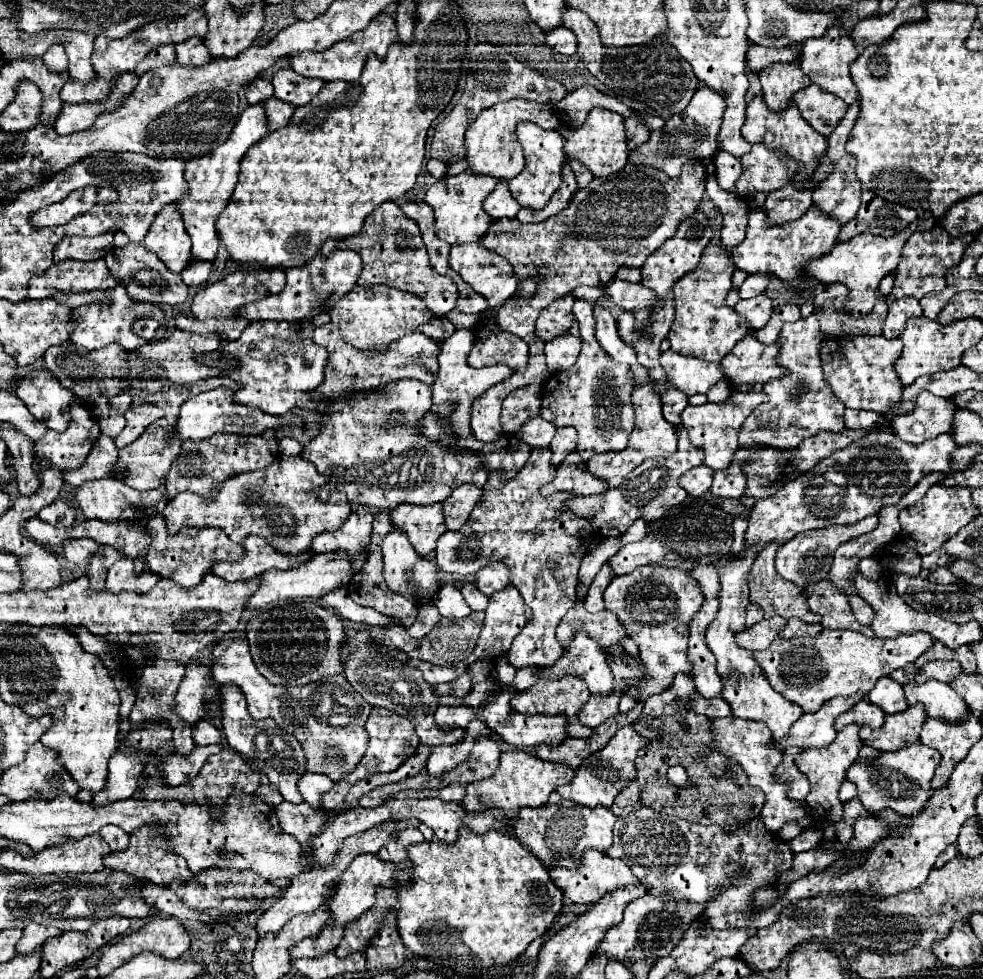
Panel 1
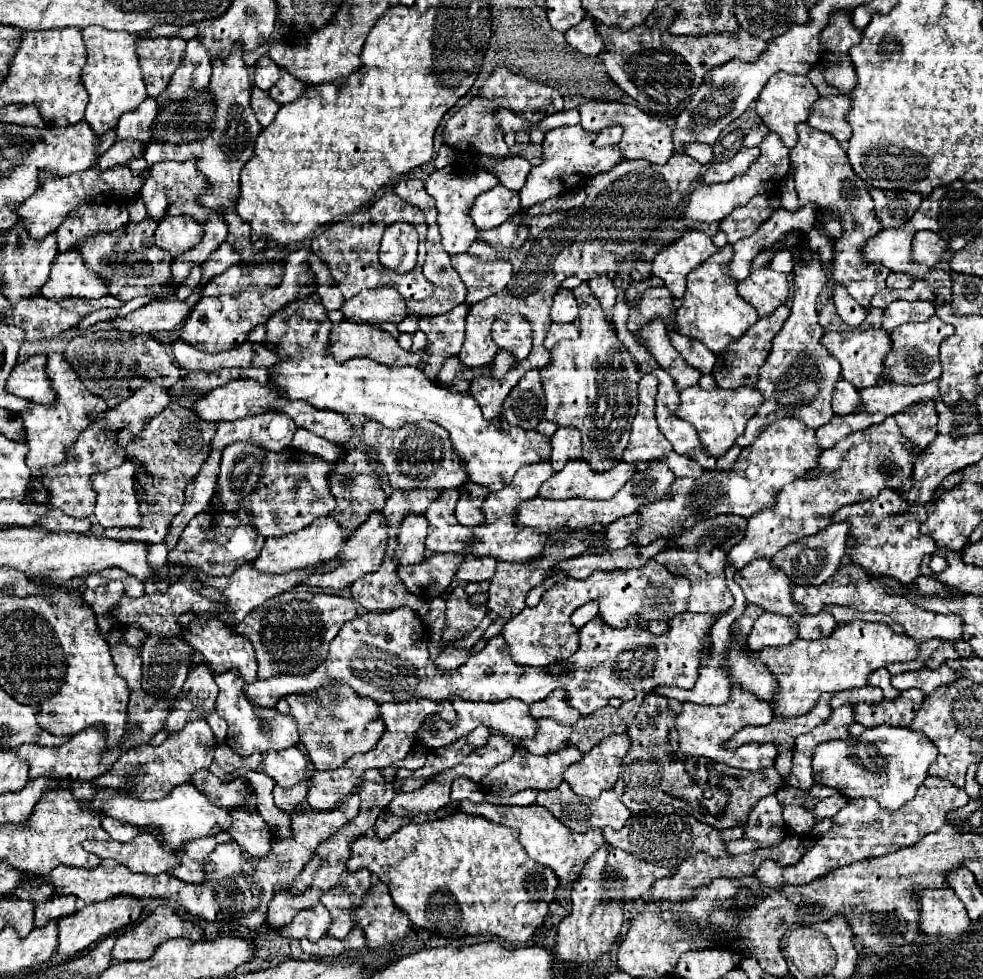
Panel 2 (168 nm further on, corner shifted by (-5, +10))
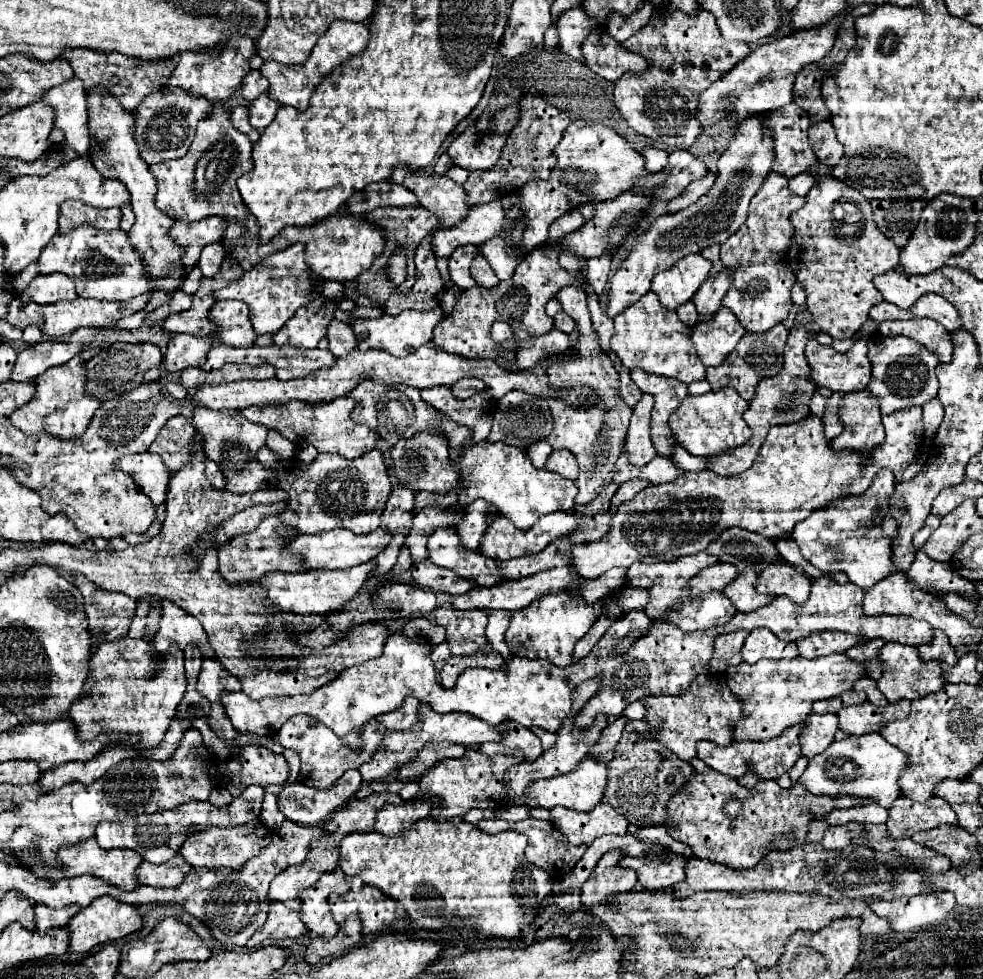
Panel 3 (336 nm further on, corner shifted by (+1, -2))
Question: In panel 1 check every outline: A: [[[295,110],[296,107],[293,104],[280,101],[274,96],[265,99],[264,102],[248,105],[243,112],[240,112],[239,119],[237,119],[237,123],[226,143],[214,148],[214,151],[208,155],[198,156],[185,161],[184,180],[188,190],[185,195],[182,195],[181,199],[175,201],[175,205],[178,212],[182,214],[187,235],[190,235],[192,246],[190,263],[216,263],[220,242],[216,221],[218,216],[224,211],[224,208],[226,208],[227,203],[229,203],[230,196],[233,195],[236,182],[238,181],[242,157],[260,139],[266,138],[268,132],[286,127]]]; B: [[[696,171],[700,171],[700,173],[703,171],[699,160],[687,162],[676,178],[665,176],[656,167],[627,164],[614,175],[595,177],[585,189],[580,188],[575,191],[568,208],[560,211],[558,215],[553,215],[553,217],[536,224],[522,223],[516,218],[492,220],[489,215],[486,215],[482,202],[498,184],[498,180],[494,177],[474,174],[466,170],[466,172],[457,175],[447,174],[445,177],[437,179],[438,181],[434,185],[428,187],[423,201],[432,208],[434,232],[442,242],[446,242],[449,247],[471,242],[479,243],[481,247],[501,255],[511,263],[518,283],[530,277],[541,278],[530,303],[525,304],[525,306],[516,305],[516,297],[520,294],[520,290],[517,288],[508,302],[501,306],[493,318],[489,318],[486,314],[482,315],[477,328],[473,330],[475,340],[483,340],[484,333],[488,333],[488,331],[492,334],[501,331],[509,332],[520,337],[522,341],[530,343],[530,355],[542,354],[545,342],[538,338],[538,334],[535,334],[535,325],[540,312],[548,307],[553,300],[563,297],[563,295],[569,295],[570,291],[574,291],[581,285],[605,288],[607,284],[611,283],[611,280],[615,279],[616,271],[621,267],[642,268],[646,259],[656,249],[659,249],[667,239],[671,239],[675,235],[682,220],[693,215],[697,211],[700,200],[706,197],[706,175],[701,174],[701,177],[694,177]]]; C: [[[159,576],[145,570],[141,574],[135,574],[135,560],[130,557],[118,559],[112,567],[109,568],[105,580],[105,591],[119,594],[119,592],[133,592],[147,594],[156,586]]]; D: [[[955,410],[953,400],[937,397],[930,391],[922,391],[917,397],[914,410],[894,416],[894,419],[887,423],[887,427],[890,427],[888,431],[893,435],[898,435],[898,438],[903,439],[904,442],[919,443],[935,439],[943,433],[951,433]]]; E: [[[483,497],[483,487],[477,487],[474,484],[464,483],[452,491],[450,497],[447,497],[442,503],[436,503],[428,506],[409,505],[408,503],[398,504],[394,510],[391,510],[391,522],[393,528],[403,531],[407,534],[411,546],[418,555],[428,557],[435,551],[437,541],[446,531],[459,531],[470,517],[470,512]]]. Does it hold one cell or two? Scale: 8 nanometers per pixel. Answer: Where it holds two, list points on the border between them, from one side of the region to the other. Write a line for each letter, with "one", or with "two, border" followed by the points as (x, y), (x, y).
A: two, border (263, 102), (265, 122), (269, 131)
B: two, border (492, 220), (485, 233), (476, 241)
C: one
D: one
E: two, border (442, 503), (444, 524), (449, 529)

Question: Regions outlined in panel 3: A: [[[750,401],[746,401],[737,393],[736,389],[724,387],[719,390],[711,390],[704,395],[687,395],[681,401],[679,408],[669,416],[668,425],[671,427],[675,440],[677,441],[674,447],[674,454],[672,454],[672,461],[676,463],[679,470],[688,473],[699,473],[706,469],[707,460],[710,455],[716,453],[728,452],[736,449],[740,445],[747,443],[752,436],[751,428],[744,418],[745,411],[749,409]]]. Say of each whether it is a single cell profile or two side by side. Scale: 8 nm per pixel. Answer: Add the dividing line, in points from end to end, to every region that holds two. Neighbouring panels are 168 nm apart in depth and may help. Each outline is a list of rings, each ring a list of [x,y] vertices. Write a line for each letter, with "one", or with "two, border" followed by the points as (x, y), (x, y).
A: two, border (677, 444), (680, 444), (692, 454), (705, 458)

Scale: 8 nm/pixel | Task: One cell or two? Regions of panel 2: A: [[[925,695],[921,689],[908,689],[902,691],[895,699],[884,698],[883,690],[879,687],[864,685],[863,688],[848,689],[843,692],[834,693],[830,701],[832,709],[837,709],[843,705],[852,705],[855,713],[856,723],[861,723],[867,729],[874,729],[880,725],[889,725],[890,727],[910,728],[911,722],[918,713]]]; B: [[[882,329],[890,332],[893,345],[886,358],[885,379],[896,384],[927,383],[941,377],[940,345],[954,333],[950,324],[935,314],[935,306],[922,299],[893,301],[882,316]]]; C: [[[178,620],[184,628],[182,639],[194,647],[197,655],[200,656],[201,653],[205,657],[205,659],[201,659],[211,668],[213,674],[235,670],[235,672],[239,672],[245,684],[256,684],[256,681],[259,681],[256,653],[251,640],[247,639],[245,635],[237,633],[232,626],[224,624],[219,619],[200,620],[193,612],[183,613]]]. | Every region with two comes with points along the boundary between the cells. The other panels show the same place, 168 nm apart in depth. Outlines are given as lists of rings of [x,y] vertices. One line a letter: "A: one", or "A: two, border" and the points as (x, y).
A: two, border (883, 697), (877, 704), (858, 703), (853, 706)
B: two, border (934, 314), (922, 321), (904, 322), (890, 332)
C: one

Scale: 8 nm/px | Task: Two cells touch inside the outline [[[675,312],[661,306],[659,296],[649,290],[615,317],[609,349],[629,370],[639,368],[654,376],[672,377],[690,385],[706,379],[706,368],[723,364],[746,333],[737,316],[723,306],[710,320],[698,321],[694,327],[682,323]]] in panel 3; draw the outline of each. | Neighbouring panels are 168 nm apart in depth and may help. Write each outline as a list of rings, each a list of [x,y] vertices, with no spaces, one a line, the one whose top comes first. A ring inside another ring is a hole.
[[[649,290],[615,317],[609,349],[629,370],[639,368],[654,376],[672,377],[687,385],[705,380],[705,365],[702,365],[691,340],[692,327],[682,323],[675,312],[661,306],[659,296]]]
[[[721,306],[715,316],[692,327],[691,340],[705,368],[718,367],[735,350],[737,342],[746,333],[730,309]]]

